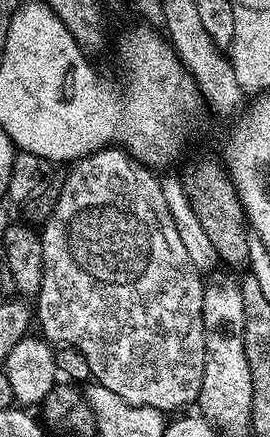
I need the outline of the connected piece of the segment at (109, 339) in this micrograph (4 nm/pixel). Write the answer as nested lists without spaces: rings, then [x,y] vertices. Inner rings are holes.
[[[118,146],[98,148],[82,160],[74,161],[72,168],[75,169],[71,173],[66,173],[56,209],[41,228],[43,281],[37,297],[37,303],[39,303],[39,308],[37,304],[37,324],[38,327],[39,324],[43,327],[42,335],[52,345],[81,350],[81,354],[85,354],[85,362],[89,362],[94,383],[105,386],[105,390],[113,390],[117,398],[125,398],[125,402],[129,404],[136,404],[138,407],[155,407],[164,414],[171,414],[174,408],[183,408],[186,404],[194,405],[199,399],[201,378],[205,370],[205,334],[203,333],[205,280],[199,269],[193,266],[189,253],[177,234],[177,226],[173,226],[173,214],[169,214],[169,206],[165,206],[165,194],[161,194],[160,179],[150,172],[151,168],[146,163],[140,162],[131,155],[130,151]]]

